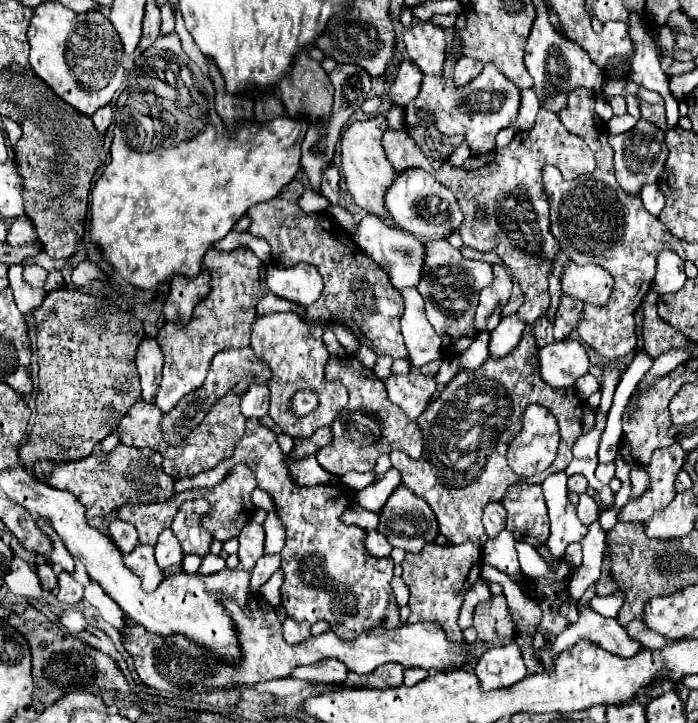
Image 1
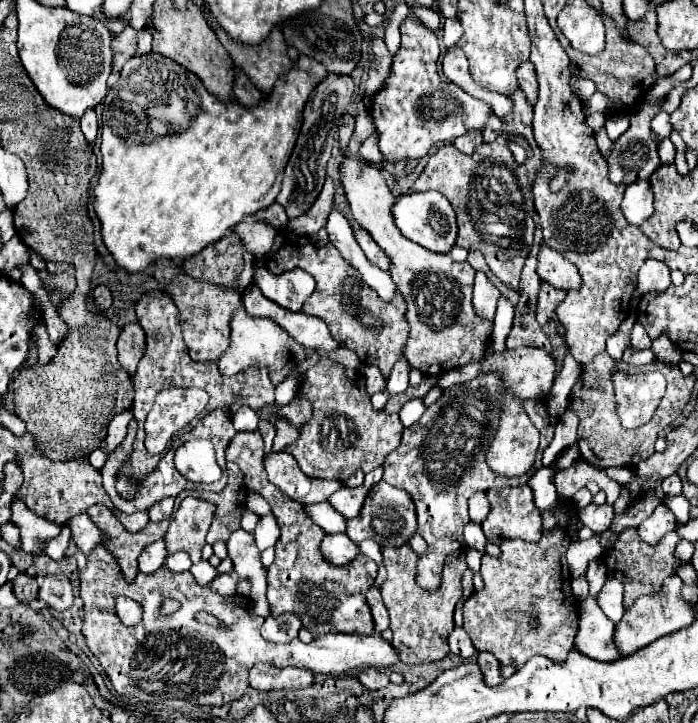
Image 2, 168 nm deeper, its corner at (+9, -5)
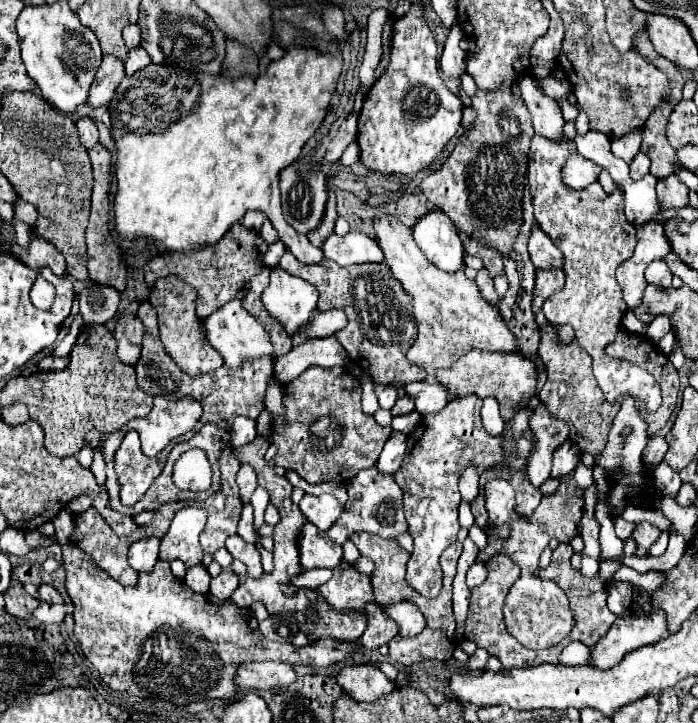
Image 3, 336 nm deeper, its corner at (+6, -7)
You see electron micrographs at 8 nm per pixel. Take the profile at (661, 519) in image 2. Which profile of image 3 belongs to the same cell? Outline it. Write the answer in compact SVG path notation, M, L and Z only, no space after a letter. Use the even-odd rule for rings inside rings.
M640 522L632 532L632 538L636 542L636 556L648 556L650 546L658 540L658 536L660 536L660 530L656 526L652 526L650 522Z

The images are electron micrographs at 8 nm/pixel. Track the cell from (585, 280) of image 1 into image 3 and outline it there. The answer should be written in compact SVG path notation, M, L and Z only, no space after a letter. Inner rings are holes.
M538 224L532 226L532 234L528 238L528 254L530 260L536 268L550 268L550 266L564 266L562 260L562 252L558 252L558 248L552 244L552 240L540 230Z

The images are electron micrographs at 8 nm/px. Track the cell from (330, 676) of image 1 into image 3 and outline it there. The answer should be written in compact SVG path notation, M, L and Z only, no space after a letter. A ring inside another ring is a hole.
M246 662L240 664L234 682L240 690L270 690L274 686L288 686L296 678L290 664L282 662Z

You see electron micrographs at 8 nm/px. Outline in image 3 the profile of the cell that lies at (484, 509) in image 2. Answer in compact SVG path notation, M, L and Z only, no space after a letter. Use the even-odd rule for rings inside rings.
M466 468L466 472L462 472L462 478L458 480L458 488L460 488L460 494L466 502L472 502L478 496L478 472L476 472L476 468Z

